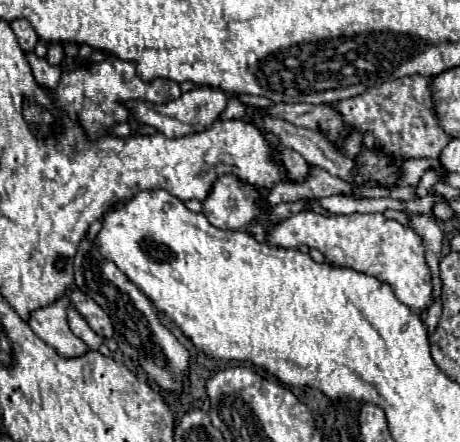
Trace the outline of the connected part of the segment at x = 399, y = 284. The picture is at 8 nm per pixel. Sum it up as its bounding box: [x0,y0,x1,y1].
[266,210,432,312]

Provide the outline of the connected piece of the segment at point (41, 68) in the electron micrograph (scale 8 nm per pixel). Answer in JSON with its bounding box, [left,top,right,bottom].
[26,52,60,88]

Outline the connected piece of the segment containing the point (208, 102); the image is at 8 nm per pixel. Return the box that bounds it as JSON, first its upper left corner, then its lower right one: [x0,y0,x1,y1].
[128,86,228,138]

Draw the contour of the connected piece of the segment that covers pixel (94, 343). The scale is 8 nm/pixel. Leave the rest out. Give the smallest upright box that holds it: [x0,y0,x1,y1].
[68,306,118,352]

